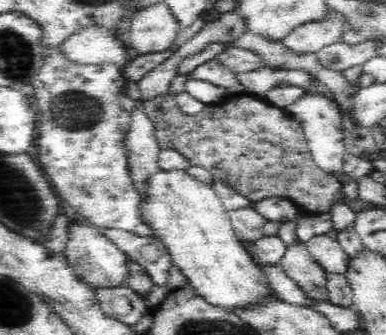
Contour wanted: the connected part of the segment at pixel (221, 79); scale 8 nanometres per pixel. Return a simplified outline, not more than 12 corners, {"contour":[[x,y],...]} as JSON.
{"contour":[[218,57],[190,72],[188,81],[210,82],[244,93],[235,72]]}

